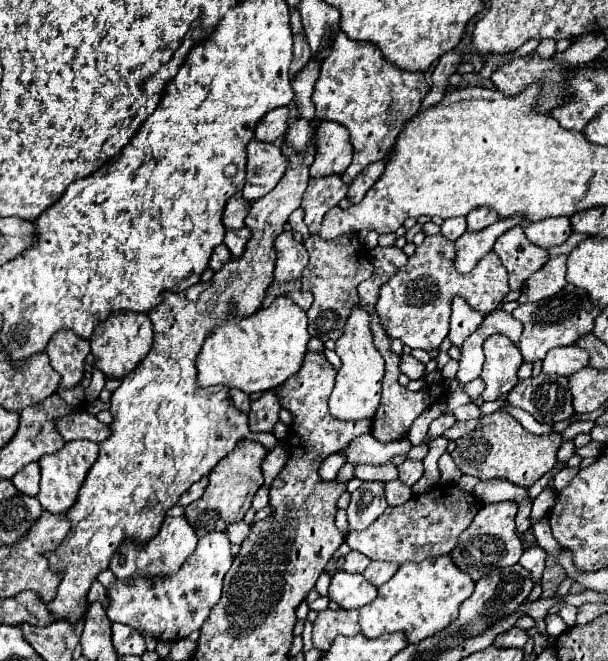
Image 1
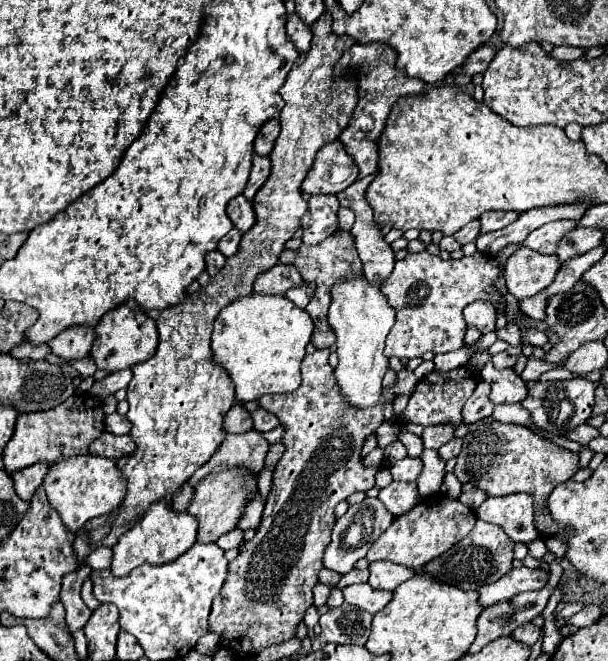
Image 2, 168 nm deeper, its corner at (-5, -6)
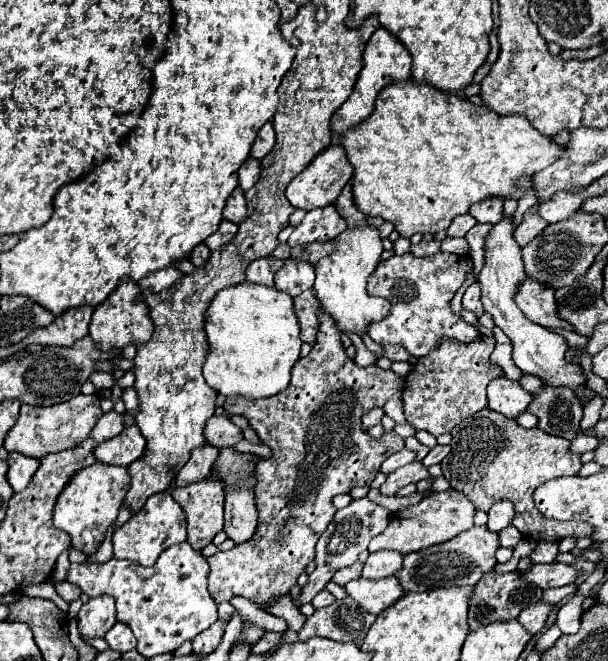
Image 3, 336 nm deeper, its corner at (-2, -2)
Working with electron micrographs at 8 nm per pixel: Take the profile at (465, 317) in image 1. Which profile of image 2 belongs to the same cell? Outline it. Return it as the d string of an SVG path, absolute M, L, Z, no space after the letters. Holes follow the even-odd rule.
M476 301L476 303L466 305L464 319L468 325L478 327L482 333L496 329L496 309L488 301Z

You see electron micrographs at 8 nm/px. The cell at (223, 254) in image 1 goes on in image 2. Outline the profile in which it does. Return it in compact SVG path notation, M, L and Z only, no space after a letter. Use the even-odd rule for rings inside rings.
M210 251L206 255L206 273L210 277L214 277L224 267L224 261L226 261L226 257L220 251Z

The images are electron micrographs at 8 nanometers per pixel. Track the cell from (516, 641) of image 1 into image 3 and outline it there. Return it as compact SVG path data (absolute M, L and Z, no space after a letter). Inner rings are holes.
M539 601L539 603L533 603L533 605L529 605L527 609L523 609L523 611L519 613L517 621L525 627L525 631L529 631L531 635L537 635L537 633L543 631L549 611L551 611L551 605Z

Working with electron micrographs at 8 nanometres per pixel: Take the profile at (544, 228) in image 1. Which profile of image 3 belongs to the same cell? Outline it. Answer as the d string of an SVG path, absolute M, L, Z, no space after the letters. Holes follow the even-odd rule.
M531 207L531 209L525 213L525 217L523 217L523 223L515 229L515 241L517 241L521 247L525 247L525 245L529 245L547 225L549 225L549 223L537 215L535 207Z

